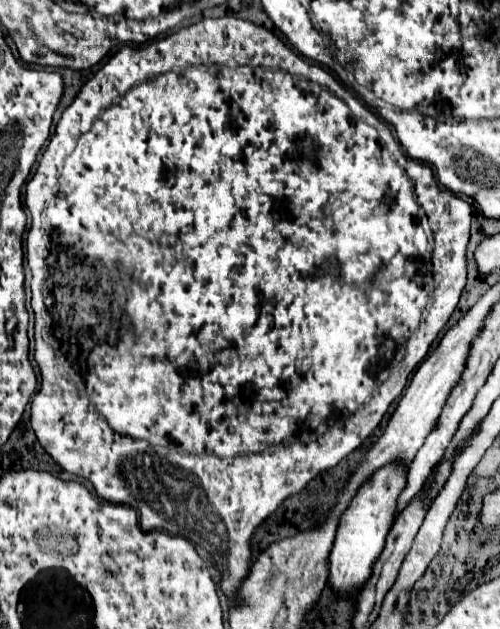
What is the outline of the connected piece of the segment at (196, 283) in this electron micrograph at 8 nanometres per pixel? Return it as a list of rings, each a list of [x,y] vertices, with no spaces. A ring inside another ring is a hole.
[[[233,16],[207,18],[189,28],[183,28],[179,32],[171,32],[163,38],[157,38],[149,44],[141,44],[139,48],[123,46],[115,56],[111,56],[109,62],[79,90],[75,100],[61,114],[61,118],[55,126],[55,134],[49,140],[49,146],[45,148],[45,152],[41,156],[39,168],[37,168],[35,176],[31,178],[31,182],[27,182],[25,204],[31,212],[31,230],[27,234],[27,260],[29,260],[29,268],[33,272],[31,306],[35,312],[35,362],[41,372],[41,390],[39,390],[39,394],[35,394],[35,398],[31,402],[31,428],[35,430],[37,440],[45,448],[45,452],[63,470],[67,470],[73,476],[79,476],[83,480],[89,480],[99,498],[115,502],[115,504],[125,504],[125,506],[131,506],[133,510],[137,510],[139,524],[143,530],[167,530],[171,534],[183,534],[191,542],[203,546],[213,556],[213,560],[221,572],[221,590],[225,592],[229,606],[235,606],[235,602],[239,602],[239,586],[241,586],[243,578],[247,578],[247,570],[251,568],[251,536],[253,536],[255,528],[263,520],[267,520],[279,506],[283,506],[283,502],[287,498],[299,494],[313,478],[317,478],[319,474],[337,466],[347,454],[351,454],[355,448],[359,448],[365,442],[365,438],[369,438],[373,434],[373,430],[379,426],[387,408],[401,396],[401,392],[409,380],[409,374],[425,358],[433,340],[449,322],[449,318],[459,302],[459,296],[465,288],[465,280],[467,280],[465,252],[467,252],[469,228],[471,228],[471,206],[463,198],[443,192],[433,176],[433,170],[425,162],[407,158],[395,140],[393,140],[393,146],[389,146],[391,130],[383,122],[381,122],[381,130],[369,126],[365,120],[357,118],[351,112],[349,104],[353,104],[357,108],[365,108],[365,106],[357,104],[357,100],[349,94],[347,88],[343,88],[333,78],[333,74],[319,68],[319,64],[313,64],[307,58],[295,54],[271,30],[257,26],[249,20],[233,18]],[[265,68],[285,68],[285,74],[281,70],[269,72]]]

